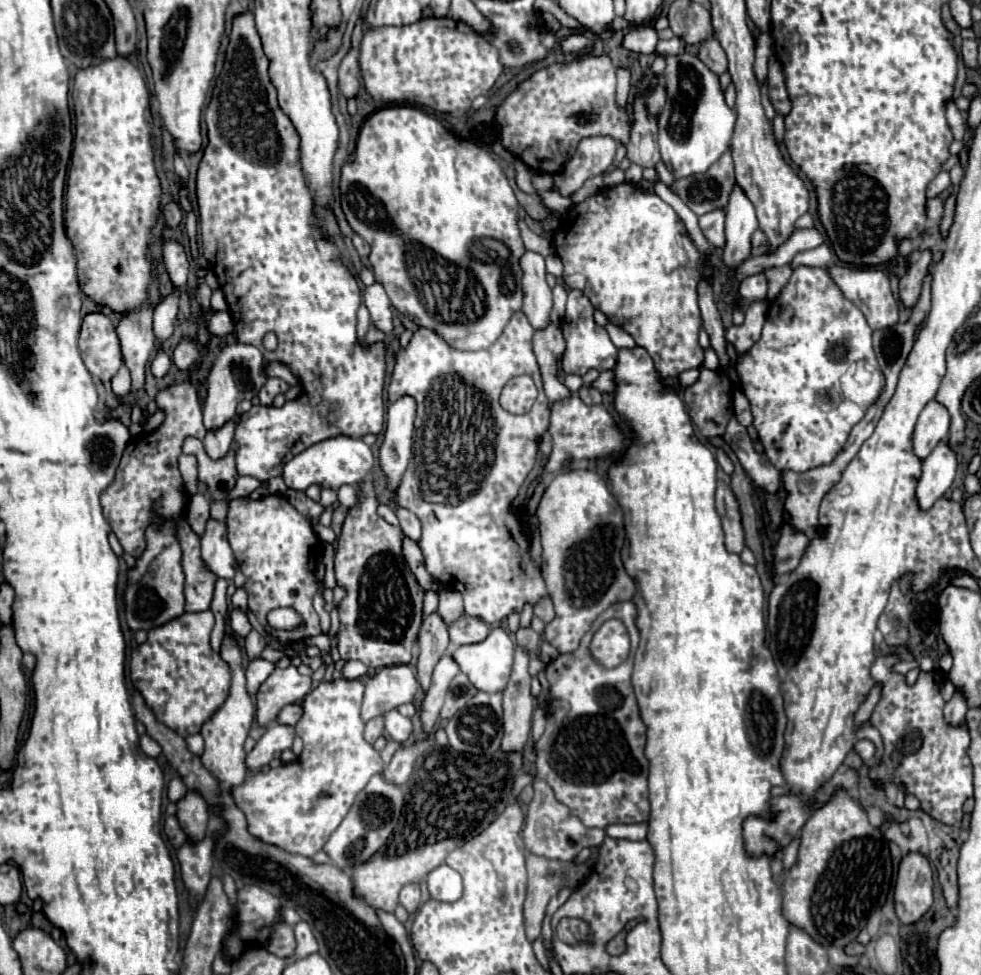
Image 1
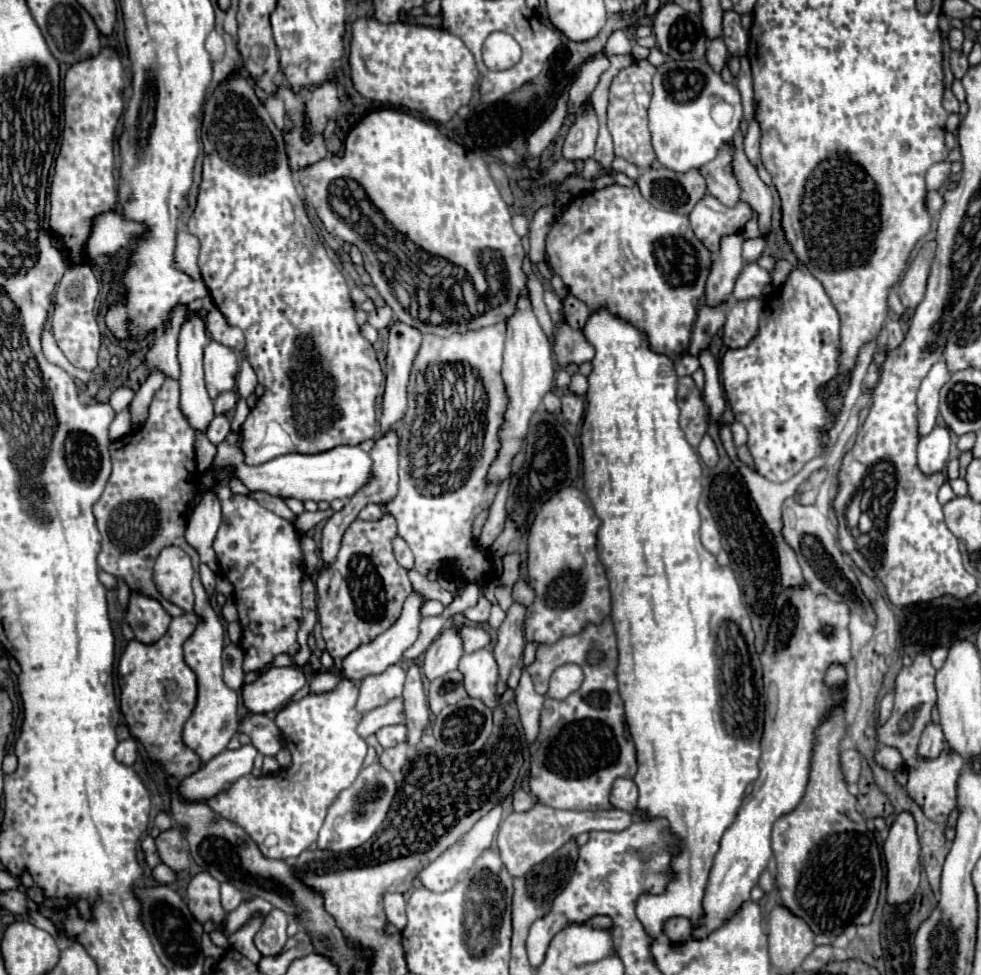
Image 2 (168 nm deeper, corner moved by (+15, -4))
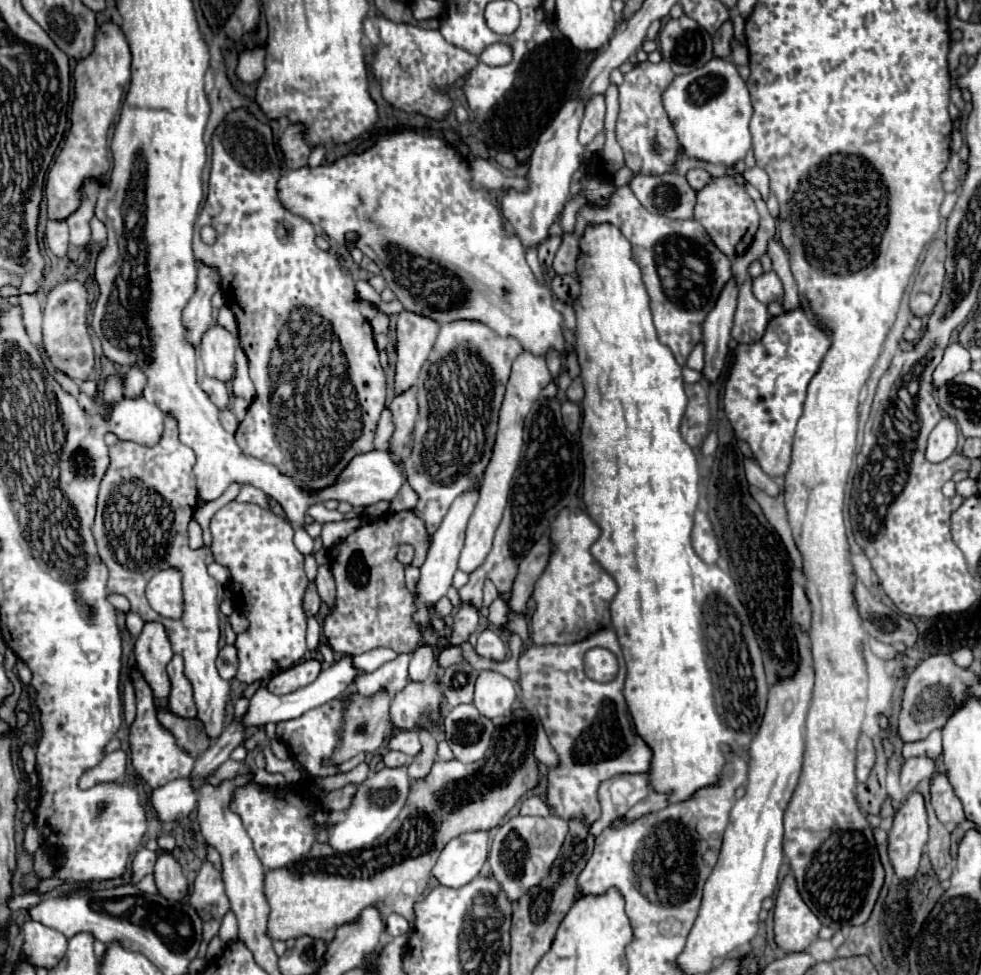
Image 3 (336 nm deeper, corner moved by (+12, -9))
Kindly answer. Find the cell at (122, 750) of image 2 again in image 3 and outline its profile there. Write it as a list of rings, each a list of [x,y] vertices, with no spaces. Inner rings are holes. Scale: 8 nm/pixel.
[[[117,749],[113,753],[109,753],[95,769],[89,769],[81,781],[79,781],[79,787],[81,789],[89,789],[97,783],[107,783],[107,781],[117,781],[125,775],[125,769],[127,769],[127,755],[123,749]]]

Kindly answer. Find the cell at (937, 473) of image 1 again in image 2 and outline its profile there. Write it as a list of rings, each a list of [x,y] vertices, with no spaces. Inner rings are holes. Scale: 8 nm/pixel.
[[[936,426],[930,434],[920,438],[918,444],[918,466],[926,474],[934,474],[946,468],[950,450],[950,430],[946,426]]]

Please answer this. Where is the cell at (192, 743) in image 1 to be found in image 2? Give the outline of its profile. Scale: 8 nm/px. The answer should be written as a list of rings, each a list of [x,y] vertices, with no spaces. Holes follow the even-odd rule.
[[[344,680],[336,690],[328,694],[304,696],[302,700],[292,702],[284,710],[278,710],[276,726],[282,734],[284,748],[288,748],[292,754],[292,766],[270,776],[246,774],[238,778],[228,790],[208,800],[208,806],[220,818],[228,818],[230,822],[244,828],[244,832],[258,844],[260,852],[266,858],[286,860],[286,858],[296,858],[300,852],[308,850],[318,840],[318,832],[324,824],[328,806],[338,798],[340,790],[348,788],[356,780],[356,774],[362,768],[368,748],[366,742],[356,734],[356,726],[362,718],[360,712],[356,710],[356,698],[358,698],[358,686],[350,680]]]

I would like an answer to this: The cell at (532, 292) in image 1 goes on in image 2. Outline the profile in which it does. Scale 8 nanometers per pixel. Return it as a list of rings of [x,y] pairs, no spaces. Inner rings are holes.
[[[522,296],[518,302],[516,314],[508,320],[508,336],[504,346],[504,366],[502,366],[504,390],[508,396],[508,406],[504,412],[504,424],[500,426],[500,450],[496,460],[492,462],[486,482],[494,486],[502,486],[502,482],[510,476],[512,460],[522,450],[522,440],[528,432],[530,416],[540,406],[544,394],[552,388],[554,382],[554,360],[552,360],[552,342],[542,332],[528,296]]]

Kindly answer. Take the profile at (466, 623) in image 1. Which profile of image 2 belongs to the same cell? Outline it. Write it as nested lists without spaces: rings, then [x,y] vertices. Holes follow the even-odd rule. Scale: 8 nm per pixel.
[[[464,626],[462,638],[464,638],[464,650],[468,654],[482,650],[482,648],[488,648],[490,642],[492,642],[492,636],[480,626]]]

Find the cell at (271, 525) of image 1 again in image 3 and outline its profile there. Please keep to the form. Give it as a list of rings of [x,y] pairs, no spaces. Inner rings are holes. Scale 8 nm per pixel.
[[[231,501],[223,505],[211,519],[211,535],[213,535],[213,557],[217,563],[225,565],[231,571],[229,591],[231,597],[241,613],[245,613],[249,621],[249,629],[237,635],[235,647],[239,651],[239,671],[237,679],[251,685],[255,681],[267,681],[279,671],[293,667],[305,657],[305,631],[307,631],[307,617],[303,611],[303,593],[309,583],[303,571],[303,555],[297,551],[293,543],[293,527],[277,517],[271,511],[265,511],[251,503]]]

